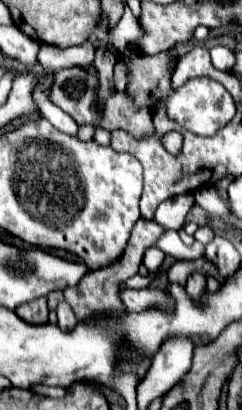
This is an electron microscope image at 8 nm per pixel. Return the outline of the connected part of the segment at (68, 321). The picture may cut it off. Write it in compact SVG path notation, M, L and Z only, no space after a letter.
M60 302L58 304L58 326L64 330L64 332L72 332L74 326L78 324L78 320L74 318L74 312L70 310L70 306L66 302Z

